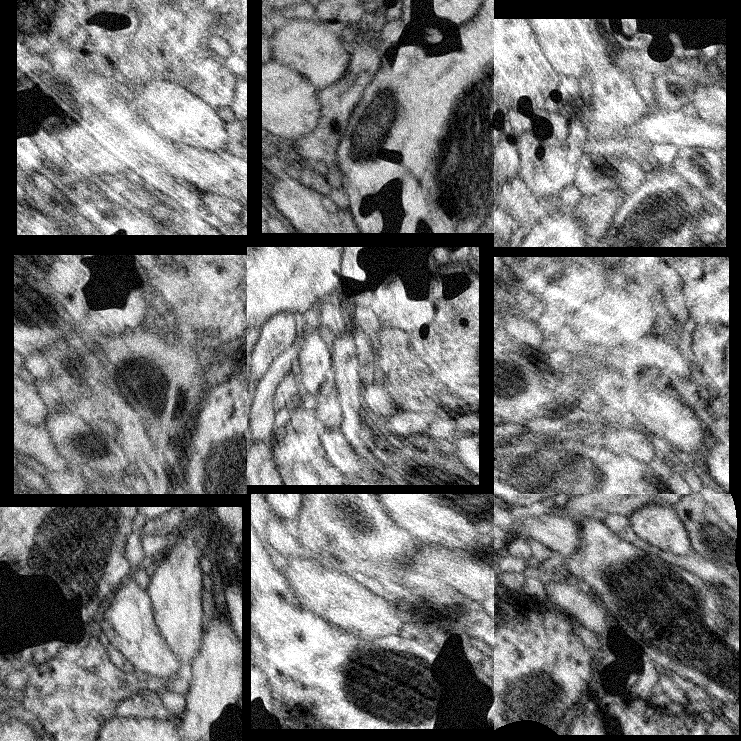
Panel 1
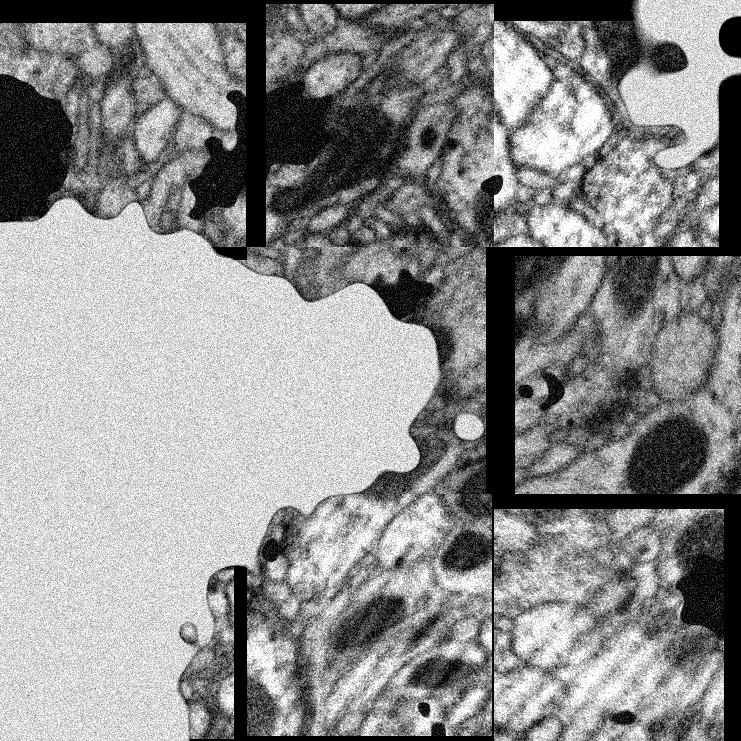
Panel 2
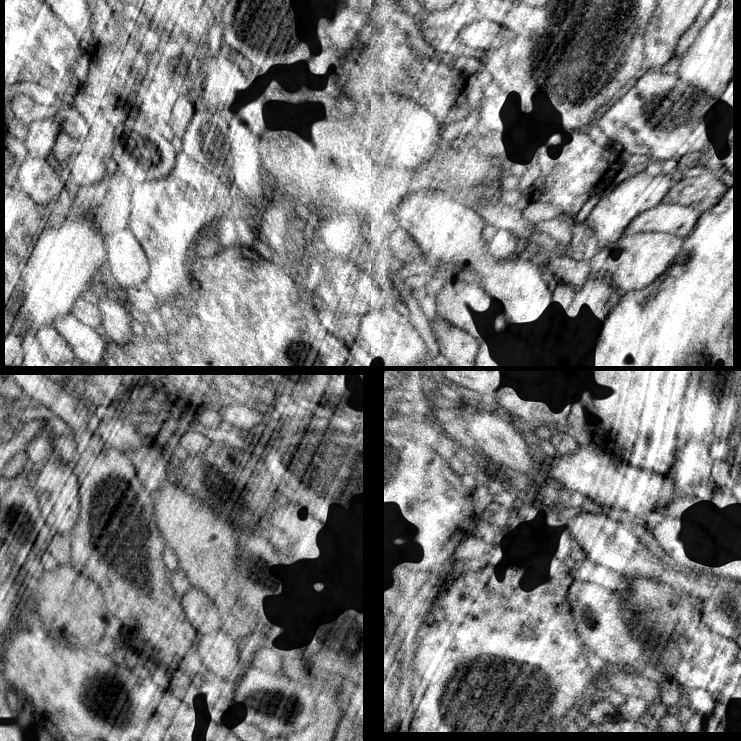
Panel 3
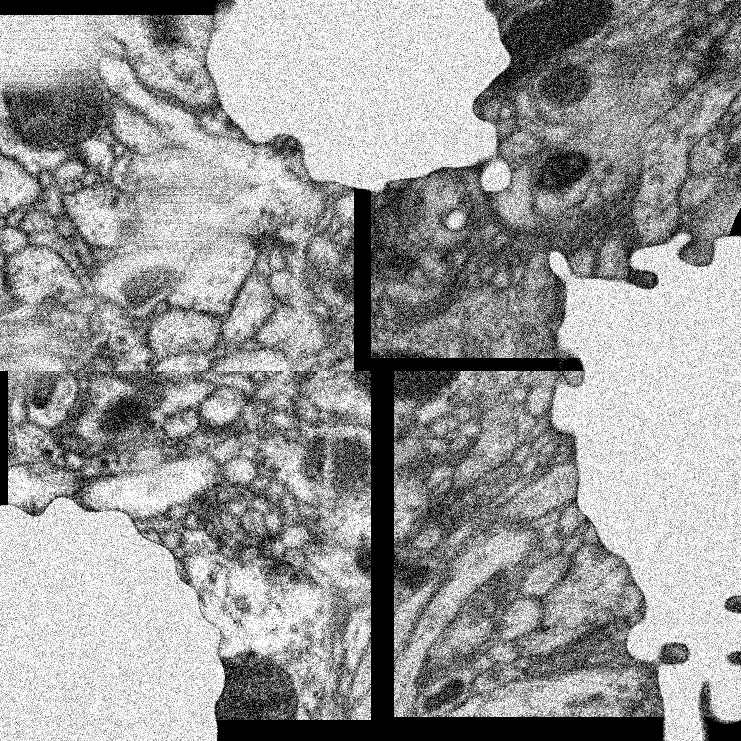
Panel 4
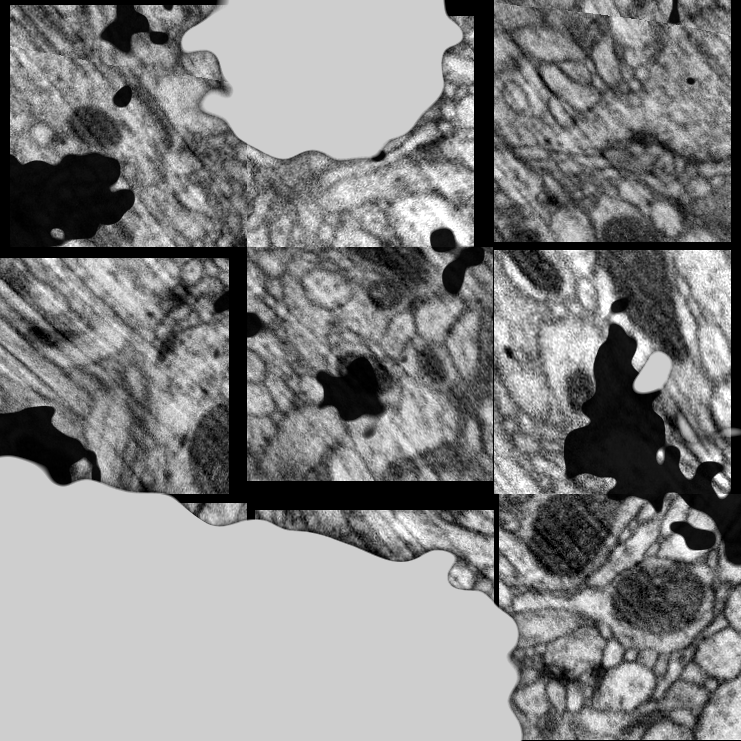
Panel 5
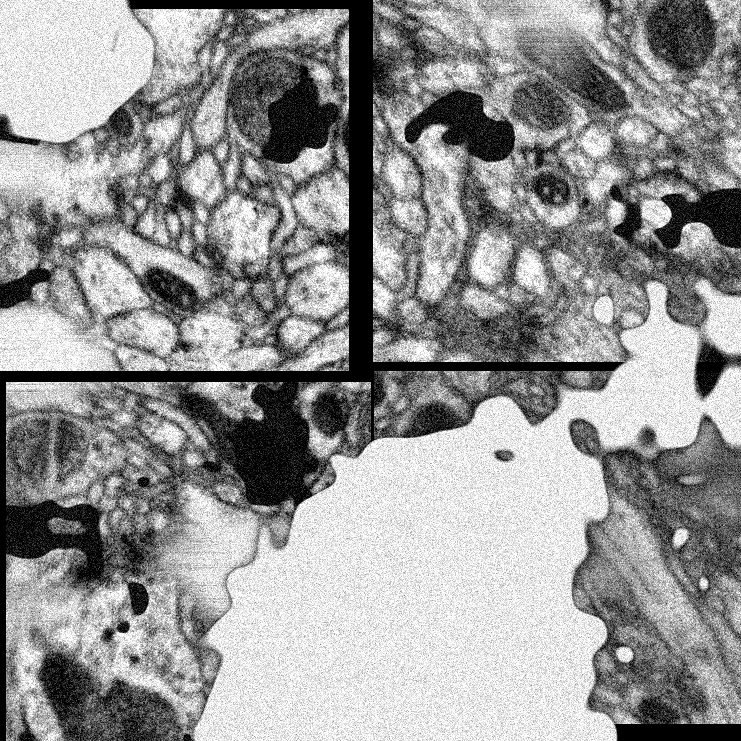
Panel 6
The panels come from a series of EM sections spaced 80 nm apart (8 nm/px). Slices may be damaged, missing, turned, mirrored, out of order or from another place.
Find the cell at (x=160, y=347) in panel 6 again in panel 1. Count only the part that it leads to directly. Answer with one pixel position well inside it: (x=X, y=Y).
(x=720, y=291)

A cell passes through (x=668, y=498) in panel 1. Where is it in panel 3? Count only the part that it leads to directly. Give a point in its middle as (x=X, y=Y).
(x=694, y=463)

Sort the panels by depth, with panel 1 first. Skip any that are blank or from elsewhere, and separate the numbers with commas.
1, 2, 3, 5, 4, 6

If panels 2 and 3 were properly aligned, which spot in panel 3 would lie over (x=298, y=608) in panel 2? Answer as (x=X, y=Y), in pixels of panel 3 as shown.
(x=439, y=593)

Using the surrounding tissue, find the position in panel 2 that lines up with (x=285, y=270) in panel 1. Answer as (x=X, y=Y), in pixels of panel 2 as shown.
(x=204, y=74)

